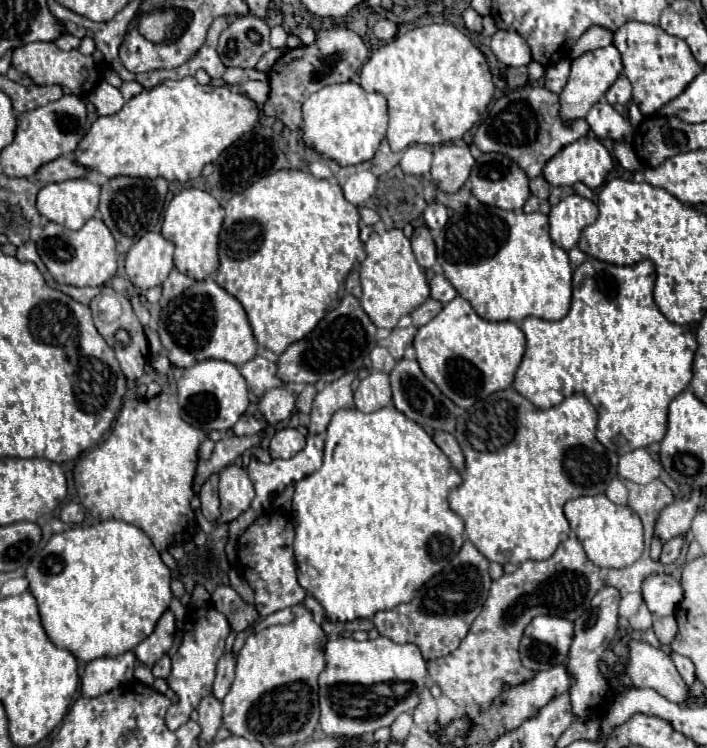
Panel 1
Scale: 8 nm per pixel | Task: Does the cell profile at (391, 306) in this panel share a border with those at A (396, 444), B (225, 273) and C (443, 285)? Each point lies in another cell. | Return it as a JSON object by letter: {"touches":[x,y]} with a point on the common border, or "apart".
{"A":"apart","B":{"touches":[364,255]},"C":{"touches":[429,288]}}

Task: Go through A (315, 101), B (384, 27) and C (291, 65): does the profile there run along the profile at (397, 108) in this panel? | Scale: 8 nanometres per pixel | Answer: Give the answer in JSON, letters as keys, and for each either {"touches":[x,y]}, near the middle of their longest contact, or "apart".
{"A":{"touches":[385,101]},"B":{"touches":[391,38]},"C":{"touches":[364,63]}}

